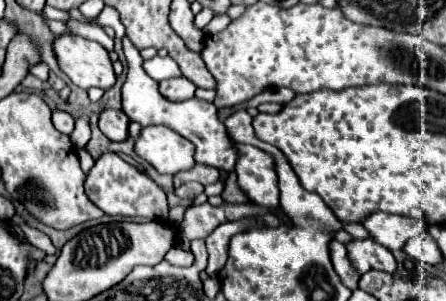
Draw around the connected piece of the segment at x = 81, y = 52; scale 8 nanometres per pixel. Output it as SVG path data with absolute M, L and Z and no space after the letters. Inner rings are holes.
M58 36L54 52L60 68L78 88L110 90L114 86L116 74L112 60L98 42L82 36Z

